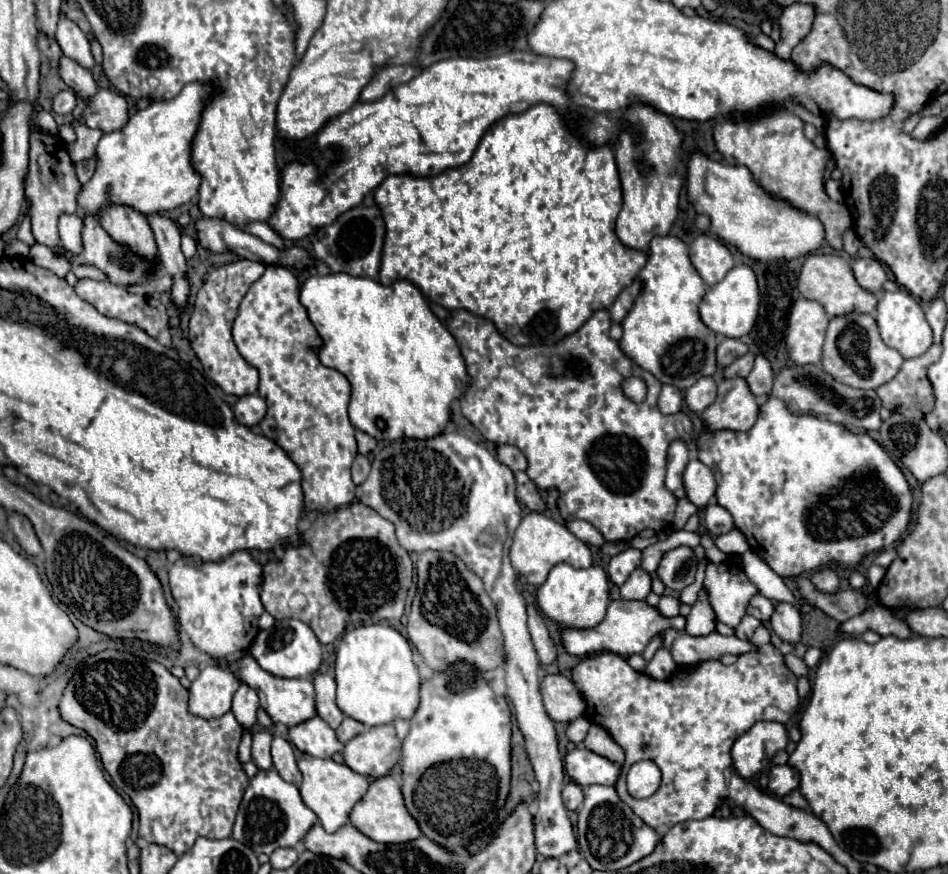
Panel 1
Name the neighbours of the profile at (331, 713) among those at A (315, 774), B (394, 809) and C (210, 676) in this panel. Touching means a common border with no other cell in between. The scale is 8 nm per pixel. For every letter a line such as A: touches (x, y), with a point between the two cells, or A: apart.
A: apart
B: apart
C: apart

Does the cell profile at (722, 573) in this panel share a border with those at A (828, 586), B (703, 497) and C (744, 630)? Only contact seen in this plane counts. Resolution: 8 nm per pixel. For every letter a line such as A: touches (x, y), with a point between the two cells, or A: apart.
A: apart
B: apart
C: touches (740, 620)

